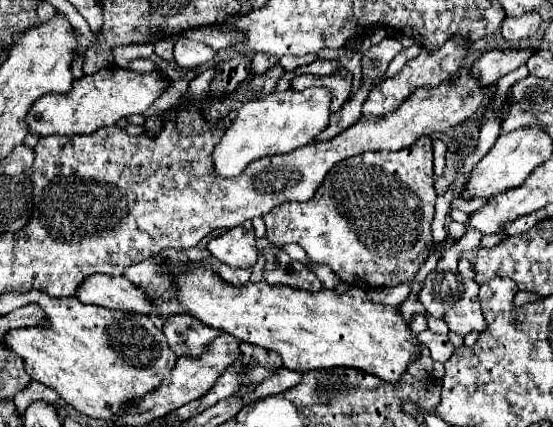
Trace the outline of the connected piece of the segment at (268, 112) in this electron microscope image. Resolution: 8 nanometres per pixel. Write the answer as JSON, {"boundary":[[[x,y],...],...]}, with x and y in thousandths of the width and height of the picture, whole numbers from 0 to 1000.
{"boundary":[[[559,204],[548,213],[519,208],[508,218],[490,218],[476,237],[450,237],[432,255],[432,269],[421,279],[418,297],[385,354],[389,400],[396,415],[425,415],[468,368],[523,358],[559,340],[591,297],[595,274],[599,213],[591,213],[591,204]]]}

